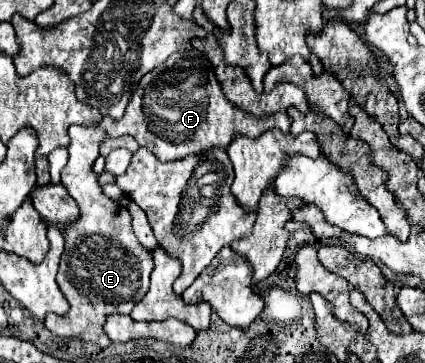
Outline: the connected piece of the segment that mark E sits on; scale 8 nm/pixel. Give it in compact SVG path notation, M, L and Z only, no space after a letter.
M72 125L68 129L68 163L62 169L62 185L78 203L80 215L64 227L66 247L60 257L56 283L70 303L64 317L46 317L44 325L60 337L78 337L100 347L108 347L110 339L104 333L104 319L112 313L130 313L132 307L146 295L148 277L154 267L152 253L140 245L132 231L131 215L126 207L108 199L98 185L98 175L92 171L98 159L98 147L104 141L100 127Z

